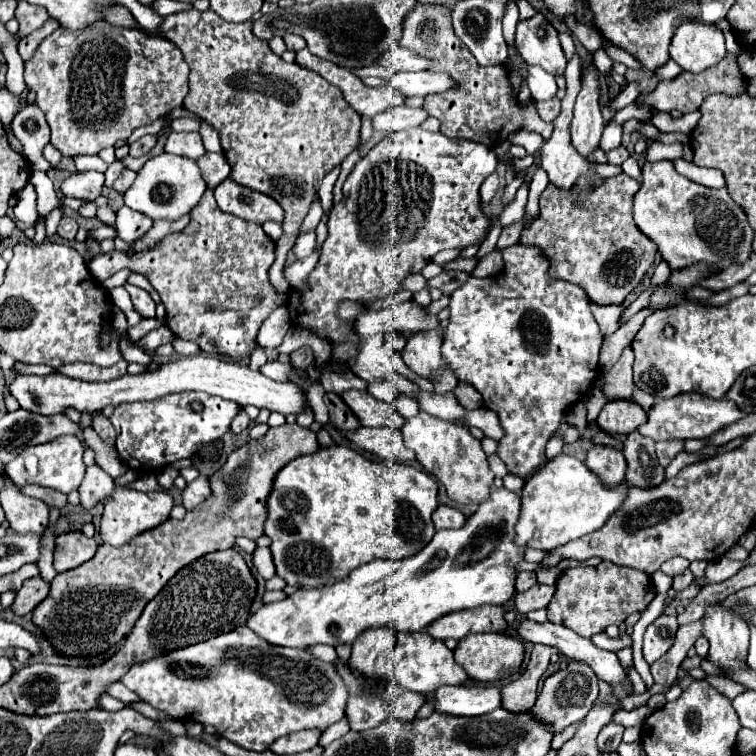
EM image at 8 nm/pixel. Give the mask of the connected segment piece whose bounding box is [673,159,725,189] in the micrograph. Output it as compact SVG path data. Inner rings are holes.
M677 159L673 163L675 163L675 169L683 177L687 177L687 179L691 179L695 183L701 183L701 185L711 187L711 189L723 189L725 187L725 177L723 177L723 173L719 169L699 167L699 165L695 165L691 161L685 161L685 159Z

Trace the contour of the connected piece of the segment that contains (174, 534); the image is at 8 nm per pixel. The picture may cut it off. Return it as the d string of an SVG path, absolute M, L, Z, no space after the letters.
M297 423L269 427L261 439L251 439L227 457L227 463L211 475L213 493L209 499L187 511L183 519L167 519L121 547L103 543L87 563L57 573L47 599L33 611L33 623L43 629L59 653L97 655L107 651L133 629L147 601L151 601L181 567L211 551L233 547L237 537L261 537L263 517L267 517L265 499L275 473L291 459L315 453L317 449L317 435L311 429Z

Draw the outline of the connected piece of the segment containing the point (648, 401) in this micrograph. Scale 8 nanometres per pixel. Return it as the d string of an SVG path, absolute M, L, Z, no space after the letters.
M635 388L633 391L634 399L645 409L645 411L649 411L649 409L655 403L655 397L653 395L649 395L649 393L645 393L645 391L641 391L639 388Z

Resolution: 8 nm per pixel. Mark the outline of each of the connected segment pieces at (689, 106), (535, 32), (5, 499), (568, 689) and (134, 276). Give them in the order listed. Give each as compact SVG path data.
M729 55L719 63L719 65L713 65L711 69L703 71L703 73L681 73L677 75L675 79L671 81L659 81L655 91L649 93L649 95L639 95L639 100L645 100L645 103L649 103L651 107L655 107L657 111L681 111L681 113L691 113L691 111L697 111L699 105L703 103L703 99L709 95L709 93L727 93L727 95L739 95L747 89L747 81L745 81L745 75L741 75L737 63L735 63L735 55Z
M539 11L517 23L515 47L527 65L539 65L553 75L565 71L567 61L559 43L559 33Z
M7 483L1 493L1 505L3 505L5 517L15 533L41 535L45 531L47 521L49 521L49 507L43 501L21 495L15 485Z
M569 661L567 669L561 669L555 675L545 679L543 689L537 697L531 713L535 713L541 721L547 721L549 725L555 725L555 733L559 733L561 729L583 719L589 713L593 701L597 699L597 693L599 693L599 683L597 683L593 669L581 661Z
M132 273L127 282L149 291L149 295L151 295L153 301L155 301L155 303L159 303L159 295L157 295L157 291L155 291L148 279L142 274Z

